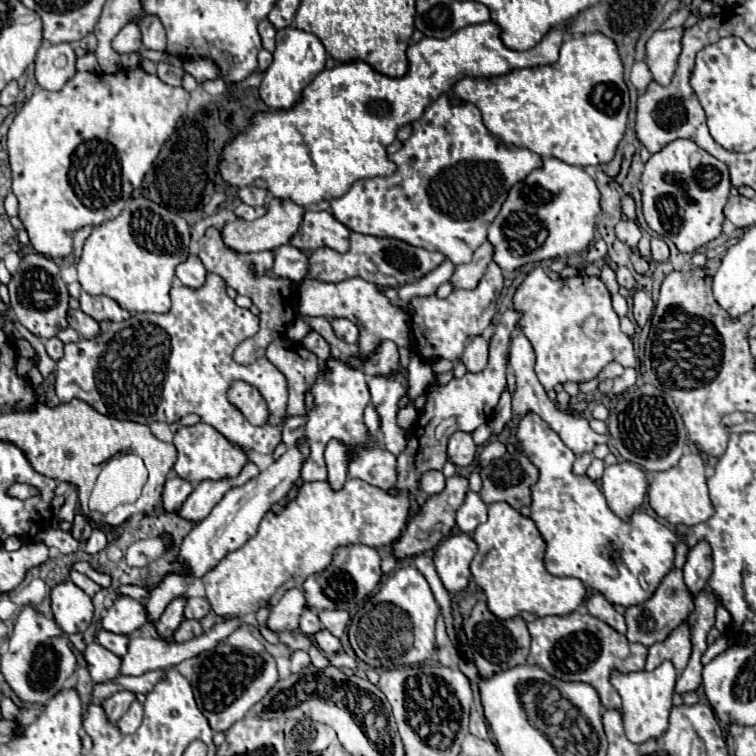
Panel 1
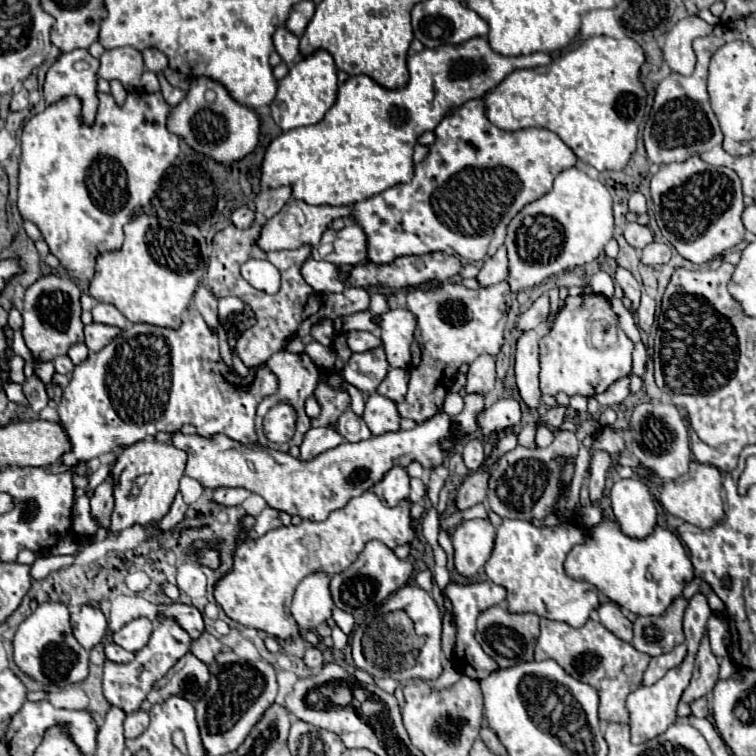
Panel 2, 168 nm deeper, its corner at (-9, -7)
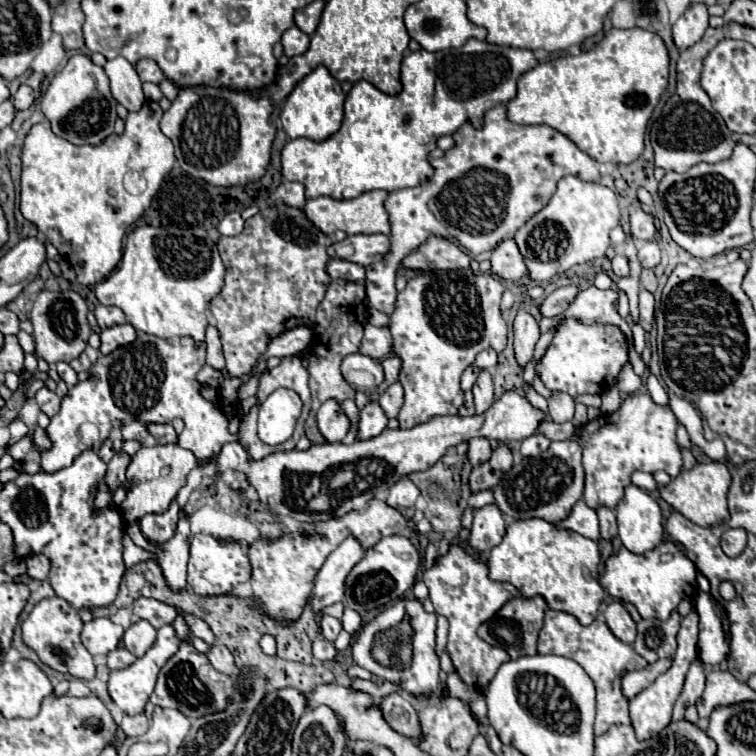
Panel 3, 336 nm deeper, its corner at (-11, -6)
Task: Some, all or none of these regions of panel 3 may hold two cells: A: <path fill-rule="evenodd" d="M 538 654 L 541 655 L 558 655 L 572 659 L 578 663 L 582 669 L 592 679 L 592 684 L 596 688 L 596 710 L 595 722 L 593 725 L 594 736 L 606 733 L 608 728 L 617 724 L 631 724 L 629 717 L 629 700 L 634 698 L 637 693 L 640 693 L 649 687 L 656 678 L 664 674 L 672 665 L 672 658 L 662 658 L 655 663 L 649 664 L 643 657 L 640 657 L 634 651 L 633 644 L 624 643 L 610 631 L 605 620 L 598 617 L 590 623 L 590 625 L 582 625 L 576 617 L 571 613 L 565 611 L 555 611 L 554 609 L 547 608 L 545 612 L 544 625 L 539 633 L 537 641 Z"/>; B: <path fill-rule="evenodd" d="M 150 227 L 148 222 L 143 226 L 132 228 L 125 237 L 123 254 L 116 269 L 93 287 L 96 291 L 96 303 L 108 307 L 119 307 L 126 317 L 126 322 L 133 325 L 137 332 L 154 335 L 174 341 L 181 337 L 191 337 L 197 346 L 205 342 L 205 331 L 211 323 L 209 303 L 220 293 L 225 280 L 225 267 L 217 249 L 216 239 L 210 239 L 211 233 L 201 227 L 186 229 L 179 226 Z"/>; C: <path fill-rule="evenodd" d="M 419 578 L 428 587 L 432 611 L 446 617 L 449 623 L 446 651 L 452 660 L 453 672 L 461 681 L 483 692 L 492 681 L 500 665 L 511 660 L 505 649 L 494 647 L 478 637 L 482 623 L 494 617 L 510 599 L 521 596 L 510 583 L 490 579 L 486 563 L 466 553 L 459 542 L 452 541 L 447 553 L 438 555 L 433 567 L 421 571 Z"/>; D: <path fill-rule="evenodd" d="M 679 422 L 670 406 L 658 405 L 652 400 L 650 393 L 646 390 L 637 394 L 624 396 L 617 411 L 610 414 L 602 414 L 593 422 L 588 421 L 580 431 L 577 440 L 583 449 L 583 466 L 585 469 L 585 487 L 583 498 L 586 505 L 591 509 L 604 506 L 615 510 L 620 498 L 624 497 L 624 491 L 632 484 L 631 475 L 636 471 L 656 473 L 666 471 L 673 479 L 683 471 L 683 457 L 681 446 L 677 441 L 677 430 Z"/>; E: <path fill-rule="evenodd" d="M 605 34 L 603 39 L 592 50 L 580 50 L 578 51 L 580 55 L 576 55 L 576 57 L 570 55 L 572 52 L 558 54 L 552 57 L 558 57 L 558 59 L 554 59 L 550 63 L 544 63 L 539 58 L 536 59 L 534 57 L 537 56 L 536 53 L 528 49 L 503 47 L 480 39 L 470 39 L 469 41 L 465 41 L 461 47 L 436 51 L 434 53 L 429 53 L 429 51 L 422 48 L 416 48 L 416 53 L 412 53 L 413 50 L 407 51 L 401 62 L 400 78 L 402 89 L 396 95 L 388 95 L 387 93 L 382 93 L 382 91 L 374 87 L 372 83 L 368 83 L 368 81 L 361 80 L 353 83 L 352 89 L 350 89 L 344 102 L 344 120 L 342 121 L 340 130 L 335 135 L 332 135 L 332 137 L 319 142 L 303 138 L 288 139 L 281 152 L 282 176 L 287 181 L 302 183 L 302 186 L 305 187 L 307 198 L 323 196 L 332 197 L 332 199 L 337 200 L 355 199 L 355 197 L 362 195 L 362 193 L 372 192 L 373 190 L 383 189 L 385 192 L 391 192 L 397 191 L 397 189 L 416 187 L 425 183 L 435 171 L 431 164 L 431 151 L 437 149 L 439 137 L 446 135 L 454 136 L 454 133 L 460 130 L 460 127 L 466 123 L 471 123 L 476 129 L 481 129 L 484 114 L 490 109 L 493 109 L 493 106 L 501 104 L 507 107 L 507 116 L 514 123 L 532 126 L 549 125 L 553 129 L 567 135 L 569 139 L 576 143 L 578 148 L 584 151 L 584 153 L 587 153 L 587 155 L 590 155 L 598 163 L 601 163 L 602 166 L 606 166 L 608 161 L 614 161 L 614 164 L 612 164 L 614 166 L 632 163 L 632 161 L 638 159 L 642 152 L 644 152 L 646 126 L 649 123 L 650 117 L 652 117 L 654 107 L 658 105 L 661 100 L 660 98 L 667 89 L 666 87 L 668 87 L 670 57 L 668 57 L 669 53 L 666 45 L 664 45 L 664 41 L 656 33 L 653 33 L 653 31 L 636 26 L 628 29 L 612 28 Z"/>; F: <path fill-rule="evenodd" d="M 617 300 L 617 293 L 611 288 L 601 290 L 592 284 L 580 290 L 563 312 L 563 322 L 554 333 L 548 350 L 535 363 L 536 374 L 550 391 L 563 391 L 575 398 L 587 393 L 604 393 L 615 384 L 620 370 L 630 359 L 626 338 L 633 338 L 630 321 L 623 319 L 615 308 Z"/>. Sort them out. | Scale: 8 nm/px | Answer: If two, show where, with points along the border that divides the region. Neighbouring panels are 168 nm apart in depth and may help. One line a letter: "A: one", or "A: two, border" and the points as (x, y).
A: two, border (649, 664), (642, 668), (629, 670), (621, 678), (621, 693), (628, 700)
B: one
C: one
D: one
E: two, border (540, 60), (516, 81), (516, 94), (505, 105)
F: two, border (563, 320), (570, 317), (585, 324), (615, 324), (625, 338)

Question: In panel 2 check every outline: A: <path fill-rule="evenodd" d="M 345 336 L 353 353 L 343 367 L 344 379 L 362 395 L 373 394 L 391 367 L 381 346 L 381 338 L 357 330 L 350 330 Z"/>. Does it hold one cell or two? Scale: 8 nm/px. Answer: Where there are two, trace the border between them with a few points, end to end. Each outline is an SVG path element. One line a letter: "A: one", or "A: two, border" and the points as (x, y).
A: two, border (380, 346), (377, 345), (363, 352), (353, 353)

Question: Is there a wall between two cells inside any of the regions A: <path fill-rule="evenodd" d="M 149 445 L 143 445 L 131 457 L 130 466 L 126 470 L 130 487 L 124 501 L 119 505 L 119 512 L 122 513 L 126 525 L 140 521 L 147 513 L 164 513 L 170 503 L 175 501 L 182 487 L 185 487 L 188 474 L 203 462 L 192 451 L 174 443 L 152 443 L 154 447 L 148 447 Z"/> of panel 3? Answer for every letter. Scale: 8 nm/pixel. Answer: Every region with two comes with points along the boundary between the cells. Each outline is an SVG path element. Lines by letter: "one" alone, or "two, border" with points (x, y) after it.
A: one

